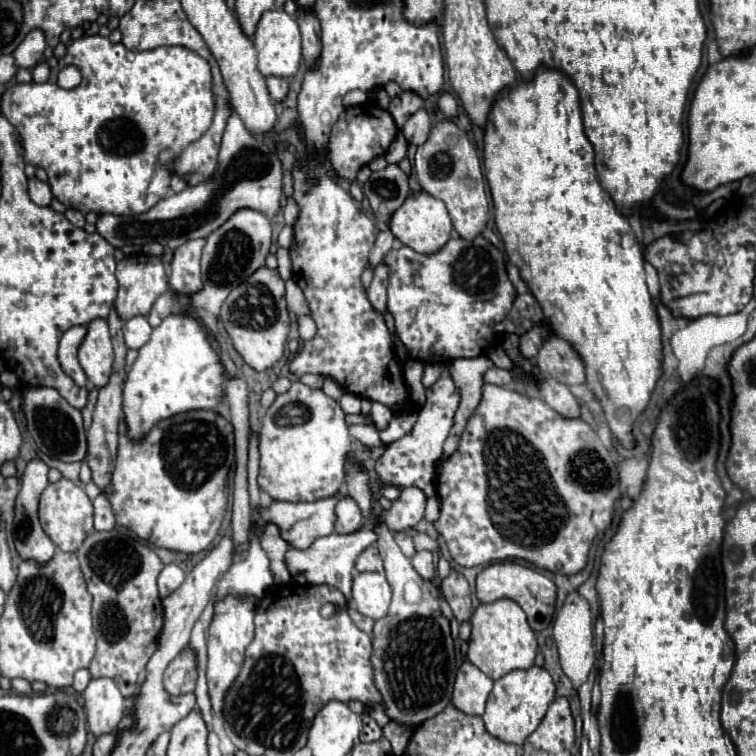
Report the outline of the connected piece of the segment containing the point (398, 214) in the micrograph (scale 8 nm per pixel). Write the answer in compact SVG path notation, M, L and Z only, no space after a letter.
M419 191L407 197L407 201L393 213L391 231L403 245L415 249L417 253L435 253L449 241L453 233L453 223L451 223L451 217L443 201L431 197L425 191Z

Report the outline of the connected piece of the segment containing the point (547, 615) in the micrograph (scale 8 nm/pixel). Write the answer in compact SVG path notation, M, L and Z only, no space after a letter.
M491 563L477 575L477 599L481 603L491 603L497 599L513 599L527 615L527 621L533 631L543 631L555 613L555 597L557 589L551 579L541 575L539 571L519 565L519 563Z

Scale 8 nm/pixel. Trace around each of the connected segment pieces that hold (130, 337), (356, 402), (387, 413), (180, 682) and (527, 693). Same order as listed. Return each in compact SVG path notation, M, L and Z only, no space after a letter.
M137 315L123 323L123 335L125 335L125 343L129 349L139 349L149 341L151 325L147 323L145 317Z
M346 391L340 398L340 407L345 414L358 414L361 411L361 397Z
M373 403L371 411L369 411L369 417L371 417L371 421L373 421L373 427L375 427L377 431L381 431L381 429L385 429L385 427L389 425L389 421L393 419L393 411L391 411L389 407L381 405L381 403Z
M185 647L165 669L163 687L171 695L193 693L197 681L197 653L191 647Z
M533 665L527 671L525 669L511 671L501 679L497 679L493 685L493 691L487 699L487 707L483 713L485 729L499 741L523 745L523 741L537 729L541 719L545 717L547 707L551 705L553 699L555 699L555 683L543 667Z

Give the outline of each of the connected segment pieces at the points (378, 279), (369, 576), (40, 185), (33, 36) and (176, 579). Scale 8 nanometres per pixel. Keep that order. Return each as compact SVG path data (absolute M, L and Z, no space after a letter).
M379 263L375 267L373 281L371 281L369 289L367 289L369 301L379 313L383 313L387 309L387 283L389 283L389 269L387 269L385 263Z
M357 573L353 579L353 607L371 619L381 619L389 611L391 587L385 573Z
M37 177L29 179L29 197L33 203L37 205L49 205L53 195L51 195L51 187L45 181L39 181Z
M33 29L23 41L21 45L15 49L13 57L17 67L23 69L33 69L37 63L43 61L43 51L45 51L47 43L45 43L45 35L41 29Z
M175 563L165 565L165 569L159 575L159 593L161 597L167 597L169 593L173 593L185 579L185 573L181 567L177 567Z

